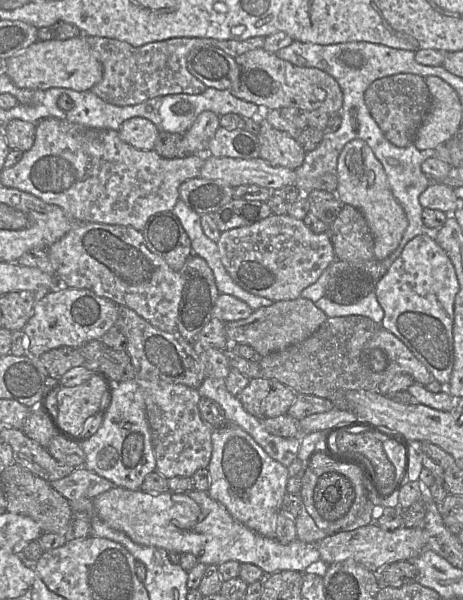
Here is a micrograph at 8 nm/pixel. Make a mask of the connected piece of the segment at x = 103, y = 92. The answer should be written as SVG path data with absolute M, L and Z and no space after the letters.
M82 35L103 66L103 77L90 90L104 101L128 106L148 99L169 94L200 94L207 86L192 75L187 68L187 57L195 45L211 44L232 57L247 51L263 48L265 36L251 37L243 41L215 38L174 37L135 47L115 38Z

